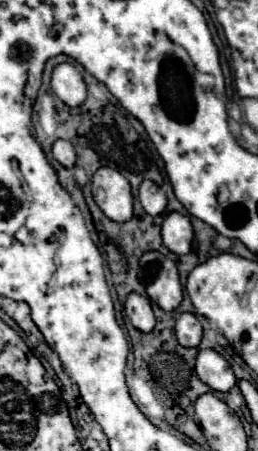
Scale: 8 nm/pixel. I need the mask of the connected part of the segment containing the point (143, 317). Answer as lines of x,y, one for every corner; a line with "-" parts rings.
130,293
126,303
124,303
124,311
126,311
126,317
130,319
130,323
142,331
142,333
150,333
156,325
156,317
152,313
152,307
150,307
150,301
138,293

